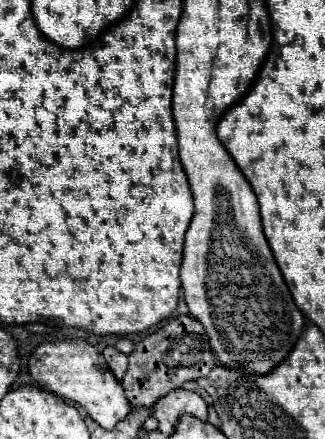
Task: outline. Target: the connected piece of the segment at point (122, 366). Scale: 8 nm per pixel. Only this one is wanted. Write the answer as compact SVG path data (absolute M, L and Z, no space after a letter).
M106 346L102 354L104 354L104 358L106 358L106 362L108 362L108 368L112 370L114 378L122 378L124 372L126 372L126 366L128 366L128 356L126 356L126 354L120 354L120 352L118 352L116 348L112 348L112 346Z

